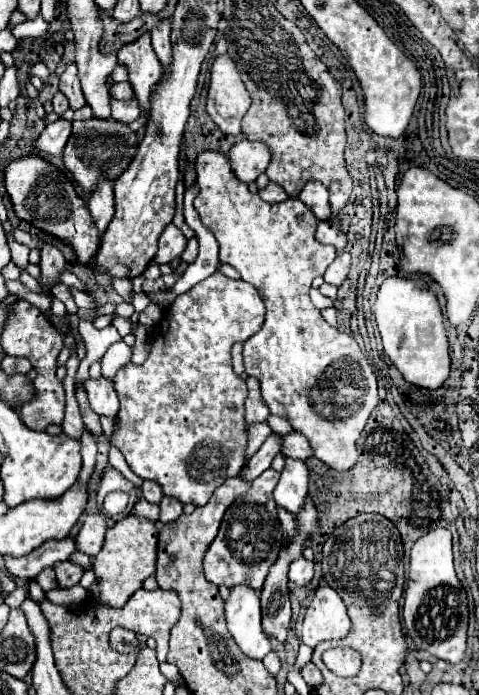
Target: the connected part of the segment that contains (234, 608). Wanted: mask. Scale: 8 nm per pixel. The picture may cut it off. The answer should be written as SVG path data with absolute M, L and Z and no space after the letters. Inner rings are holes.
M248 585L234 587L226 603L226 621L232 639L250 659L264 659L272 651L262 629L258 591L252 591Z

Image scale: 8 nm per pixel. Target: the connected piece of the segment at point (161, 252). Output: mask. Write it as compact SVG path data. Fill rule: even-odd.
M170 223L164 233L160 235L160 241L158 241L158 253L154 257L154 261L158 265L162 263L170 263L172 259L178 259L182 255L182 251L186 249L186 237L182 235L182 231Z

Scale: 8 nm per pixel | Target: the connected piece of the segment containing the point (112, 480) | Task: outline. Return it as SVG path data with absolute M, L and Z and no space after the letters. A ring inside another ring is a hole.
M108 467L100 479L100 487L98 487L98 509L104 513L104 507L102 507L102 501L104 497L110 493L110 491L130 491L134 489L134 483L130 483L128 479L122 477L120 471L116 471L114 467Z

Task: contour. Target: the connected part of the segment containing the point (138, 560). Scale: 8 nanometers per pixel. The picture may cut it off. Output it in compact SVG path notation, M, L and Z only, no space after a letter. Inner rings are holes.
M126 515L116 521L106 531L104 547L94 557L92 569L98 577L98 583L90 587L90 595L94 601L104 601L114 607L122 607L132 593L136 593L144 579L154 575L156 571L156 555L158 555L158 529L156 523L138 515Z

